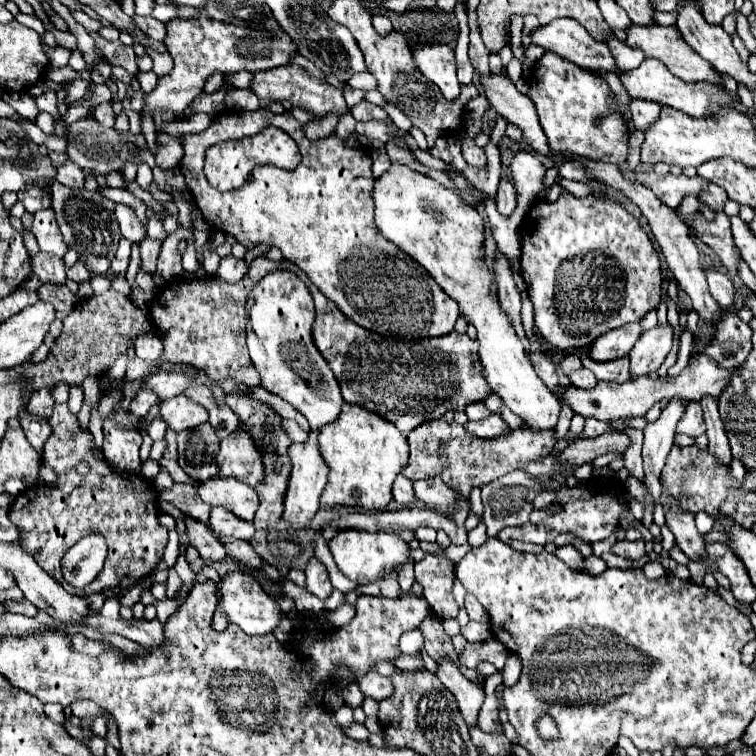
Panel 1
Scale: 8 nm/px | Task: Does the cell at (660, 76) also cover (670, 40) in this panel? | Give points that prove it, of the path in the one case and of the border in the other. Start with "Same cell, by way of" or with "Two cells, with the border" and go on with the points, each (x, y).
Two cells, with the border (646, 59), (652, 58), (655, 60), (660, 60), (661, 62), (663, 62), (665, 66), (667, 66), (669, 70)

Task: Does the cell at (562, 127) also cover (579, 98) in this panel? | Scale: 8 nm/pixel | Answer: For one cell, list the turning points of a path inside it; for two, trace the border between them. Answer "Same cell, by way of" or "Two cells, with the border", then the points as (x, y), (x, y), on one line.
Same cell, by way of (559, 110)

